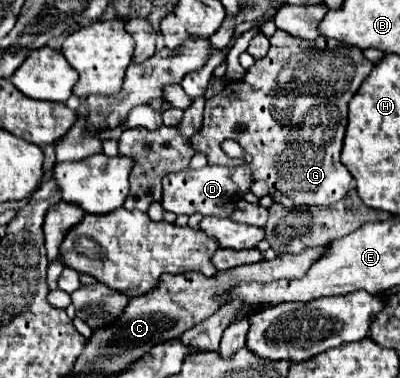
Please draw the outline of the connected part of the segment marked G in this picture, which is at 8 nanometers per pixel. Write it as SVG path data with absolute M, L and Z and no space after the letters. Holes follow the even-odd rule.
M277 29L267 57L255 61L243 79L229 81L219 95L205 101L203 127L189 139L191 147L203 153L209 165L247 165L255 181L265 181L273 201L285 209L305 201L307 205L337 203L347 195L353 179L339 161L347 103L371 67L361 49L325 37L303 41ZM283 69L289 69L289 79L281 77ZM225 139L239 141L247 157L229 159L221 149Z

